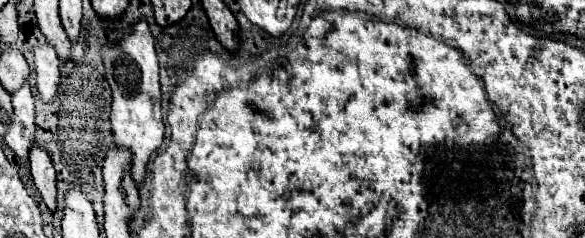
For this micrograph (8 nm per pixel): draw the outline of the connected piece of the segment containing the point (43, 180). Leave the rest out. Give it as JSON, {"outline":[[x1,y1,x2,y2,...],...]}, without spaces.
{"outline":[[37,144,31,146,29,152,29,164,31,164,31,178,43,196,45,204,55,210,55,168,51,164,51,156,39,148]]}

